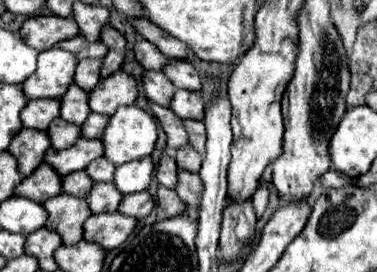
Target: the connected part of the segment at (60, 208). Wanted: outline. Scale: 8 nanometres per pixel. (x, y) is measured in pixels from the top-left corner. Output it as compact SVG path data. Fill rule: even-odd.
M56 195L42 203L48 221L46 229L56 231L62 237L62 245L76 245L82 239L82 225L90 217L90 209L86 199L70 197L70 195Z

